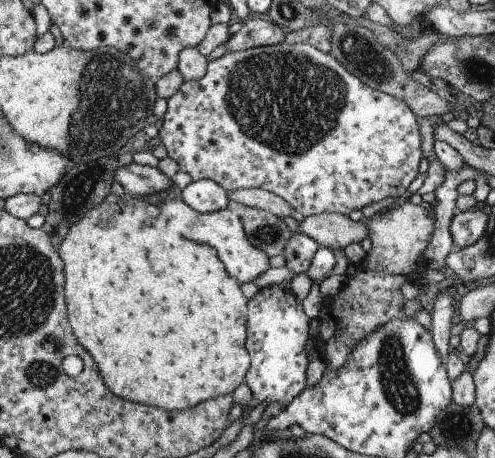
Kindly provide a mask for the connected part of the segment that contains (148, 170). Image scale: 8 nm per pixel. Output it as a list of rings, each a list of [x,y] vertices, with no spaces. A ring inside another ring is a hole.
[[[129,163],[127,166],[117,167],[113,172],[113,180],[123,186],[128,194],[135,197],[149,196],[165,190],[173,190],[174,183],[171,178],[161,174],[157,167],[143,166]]]

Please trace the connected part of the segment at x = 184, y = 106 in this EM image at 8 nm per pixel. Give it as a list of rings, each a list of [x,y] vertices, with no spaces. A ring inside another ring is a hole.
[[[284,40],[275,45],[253,47],[235,52],[225,52],[219,58],[207,63],[206,73],[197,80],[185,80],[167,99],[165,113],[159,125],[159,140],[169,158],[175,160],[177,168],[189,174],[192,181],[213,180],[226,192],[233,190],[259,189],[271,192],[283,198],[290,208],[307,218],[321,213],[337,213],[348,215],[367,204],[379,202],[383,198],[397,198],[407,192],[407,186],[417,176],[419,160],[421,160],[421,136],[419,136],[419,119],[407,108],[405,102],[393,98],[384,92],[369,88],[356,76],[349,74],[329,53],[321,52],[307,43],[288,44]]]

